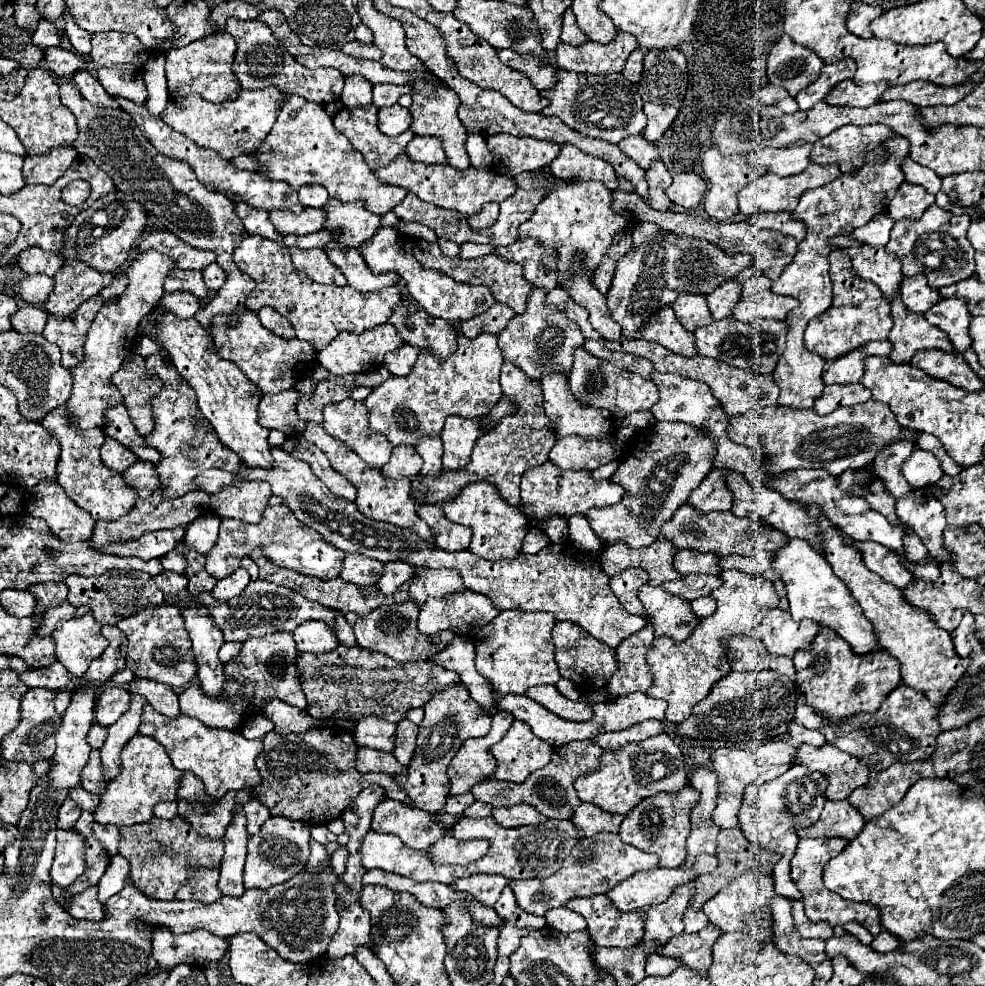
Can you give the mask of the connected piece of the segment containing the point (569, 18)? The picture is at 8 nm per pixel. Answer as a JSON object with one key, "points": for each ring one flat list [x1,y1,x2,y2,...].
{"points":[[568,7,564,13,564,23,562,23,562,37,564,43,572,43,572,45,582,45,586,41,586,35,578,29,576,25,576,17,572,13,572,9]]}

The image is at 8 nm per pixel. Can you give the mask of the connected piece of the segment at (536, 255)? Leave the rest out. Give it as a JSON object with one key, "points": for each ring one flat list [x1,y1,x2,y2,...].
{"points":[[518,239,508,247,494,247,494,255,504,257,506,261,514,261,524,267,524,279,538,289,550,291,556,283,556,255,554,251,546,251,538,247,534,239]]}

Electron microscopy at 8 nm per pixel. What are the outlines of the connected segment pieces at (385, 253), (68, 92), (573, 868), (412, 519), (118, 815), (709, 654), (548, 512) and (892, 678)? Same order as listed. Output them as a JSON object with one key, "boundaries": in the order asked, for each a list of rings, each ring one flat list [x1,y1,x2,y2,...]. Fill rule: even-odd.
{"boundaries":[[[380,227,372,239,360,243,356,249,364,257,364,261,372,273,388,273,388,271,398,273,410,287,410,297,416,299,432,317,440,317,444,321,464,321,464,319,484,313,486,309,490,309,494,305,494,297,490,295,490,291,486,287,458,283,458,281,442,275,440,271,424,269,412,257,410,243,412,243,412,239,402,235,394,227]],[[72,83,60,85,60,99,76,115,78,137,74,141,74,149,80,155,90,157,98,167,102,167,102,171,112,177,118,191,122,191,124,195,132,195,178,239,190,243,196,249,216,253,216,263,224,269,226,283,222,291,218,291,216,297,194,315,194,319,212,337,212,319,216,315,236,319,242,311,248,309,244,301,256,287,256,283,234,263,232,253,248,235,242,219,234,211,234,203,226,195,202,187,190,165,160,155,126,111,92,105]],[[598,833,580,839,554,875,546,879,528,879,526,883,510,883,510,887,514,889,518,905,524,907,524,911,534,915,546,915,546,911,566,905,566,901,572,897,590,897,606,893,622,879,638,871,650,871,650,869,658,869,658,855,626,845,618,833]],[[308,421,306,423,306,429,304,429,304,437,314,443,318,449,322,449,326,453,326,457,330,459,332,467,344,475,356,489,358,489,358,497,356,497,356,507,358,511,368,517,368,519,376,519,376,521,388,521,392,525,398,525,400,529,410,529,414,531,422,541,430,543,430,547,434,547,434,537,432,537,432,531,430,527,426,527,426,521,422,521,418,515,416,515,416,503,414,503,414,497,412,497,412,485,410,485,410,479,384,479,380,475,380,469,374,469,374,467,368,467,364,463,364,459,360,459,352,449,348,449,342,441,334,439,332,435,328,435,324,431,324,427,320,423,314,423,314,421]],[[136,733,120,751,120,773,108,783,106,795,100,797,100,807,94,819,102,825,112,823,116,827,146,823,154,817,154,805,160,801,176,801,178,779,182,771,174,769,166,749,152,737]],[[724,571,720,577,722,585,712,589,710,593,710,597,718,605,716,611,710,617,700,619,686,641,680,643,674,639,654,639,648,651,648,663,654,675,654,683,646,693,668,703,666,719,676,725,692,715,692,707,698,701,706,699,714,683,732,671,724,641,734,635,748,635,760,623,760,615,764,609,778,607,778,595,774,593,770,581,754,575,742,575,740,571]],[[544,463,540,467,532,467,522,475,522,483,520,483,520,511,526,513,526,517,532,523,544,523,554,515,562,515,566,521,574,515,574,513,588,513,592,507,608,507,618,503,618,499,622,499,622,495,626,493,618,483,610,481,610,479,594,479,592,471,588,469,560,469,554,463]],[[820,625,810,649,794,653,792,659,798,689,806,693,806,699,816,713,830,719,844,719,846,715,862,711,874,713,886,695,900,685,900,665,896,657,892,657,886,649,858,655,826,625]]]}

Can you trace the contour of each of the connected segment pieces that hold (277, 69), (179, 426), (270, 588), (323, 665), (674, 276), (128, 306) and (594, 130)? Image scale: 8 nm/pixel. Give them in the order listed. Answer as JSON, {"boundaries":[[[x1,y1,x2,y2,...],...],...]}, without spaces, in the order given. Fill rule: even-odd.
{"boundaries":[[[228,19,226,21,226,33,230,33,236,39,236,55,232,63,232,71,240,83,242,89,266,89,276,87,282,93,296,93,312,103,328,105,336,101,344,89,344,75,338,69,332,67,318,67,308,69,282,47,278,39,274,39,272,31,260,23,260,21,240,21,240,19]],[[150,355,146,359,146,363,148,363,148,373,160,375,160,379,164,381,162,391,152,401,154,431,150,435,146,435,146,445,156,447,162,453,162,459,158,461,156,471,160,475,164,495,168,499,182,497,188,491,198,489,194,485,194,477,206,469,222,469,222,471,230,471,230,473,238,471,238,467,242,463,240,457,234,451,230,451,226,445,220,443,220,439,214,433,214,429,210,427,210,423,206,423,202,413,198,411,194,391,190,387,186,387,186,383,182,383,182,379,178,379,174,365,166,365,160,355],[196,421,200,421,202,427,196,427,194,425]],[[262,579,250,581,248,587,238,597,232,597,226,603,216,601,210,593,202,593,196,599,210,609,210,615,214,617,218,627,222,627,226,641,242,643,250,637,264,637,266,633,280,633,280,631,292,633,298,625,302,625,310,619,318,619,318,621,322,619,330,627,330,631,336,633,336,611,334,609,322,607,320,603,308,601,306,597,302,597,286,587,280,587,270,581,262,581]],[[338,645,328,653,300,653,296,657,296,669,300,671,300,685,306,695,307,713,316,719,352,719,358,721,364,715,398,723,406,717,408,709,424,707,434,693,440,693,446,685,458,685,460,677,454,671,440,669,428,661,398,663,378,651,362,649,360,645]],[[638,223,632,229,634,249,624,255,624,259,616,267,616,275,612,279,612,287,606,293,608,309,614,321,622,327,622,337,634,339,644,321,650,319,652,311,658,311,666,305,672,305,680,293,700,293,708,295,726,279,732,279,750,263,750,255,734,255,730,257,730,275,728,275,728,255,716,245,684,237,684,235,666,235,654,223]],[[148,251,148,253,138,255,126,269,126,273,130,277,130,285,128,285,126,293,112,301,106,301,104,307,98,311,98,315,92,321,90,331,86,335,84,361,80,365,76,365,74,369,70,369,72,379,74,379,72,395,66,403,70,427,78,427,78,429,102,427,106,423,106,417,104,417,106,411,110,407,118,407,124,403,122,393,118,391,118,387,112,383,110,377,114,371,120,369,126,355,134,349,136,327,138,327,140,319,146,317,156,307,158,299,162,299,164,279,174,267,176,267,176,263,158,251]],[[560,71,556,87,540,93,544,99,550,101,550,105,540,111,542,115,556,115,568,127,586,137,618,143,628,135,642,133,646,127,646,115,642,111,642,97,638,93,638,85,630,83,622,73,588,75,588,73]]]}

